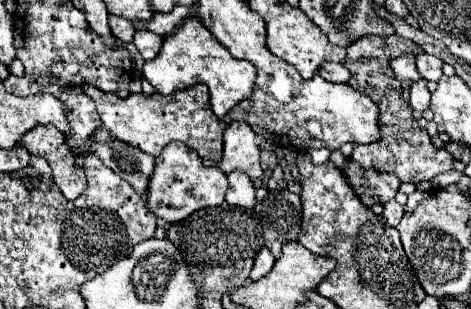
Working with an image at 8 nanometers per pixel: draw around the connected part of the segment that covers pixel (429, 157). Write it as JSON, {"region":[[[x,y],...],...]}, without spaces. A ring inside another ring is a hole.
{"region":[[[361,37],[347,47],[345,67],[351,73],[349,85],[353,89],[361,91],[363,95],[367,95],[379,107],[379,129],[381,129],[379,141],[375,141],[373,145],[355,145],[351,159],[357,161],[365,169],[377,169],[381,173],[393,173],[401,181],[417,185],[425,179],[429,181],[429,179],[437,177],[439,173],[451,171],[453,157],[445,149],[437,149],[431,143],[427,131],[413,119],[413,115],[411,115],[413,109],[403,99],[401,83],[395,79],[395,75],[389,67],[389,61],[405,54],[405,51],[419,55],[423,49],[417,47],[417,43],[413,43],[413,41],[403,43],[403,46],[401,41],[394,47],[389,47],[389,43],[391,43],[389,39],[383,41],[381,37]]]}

